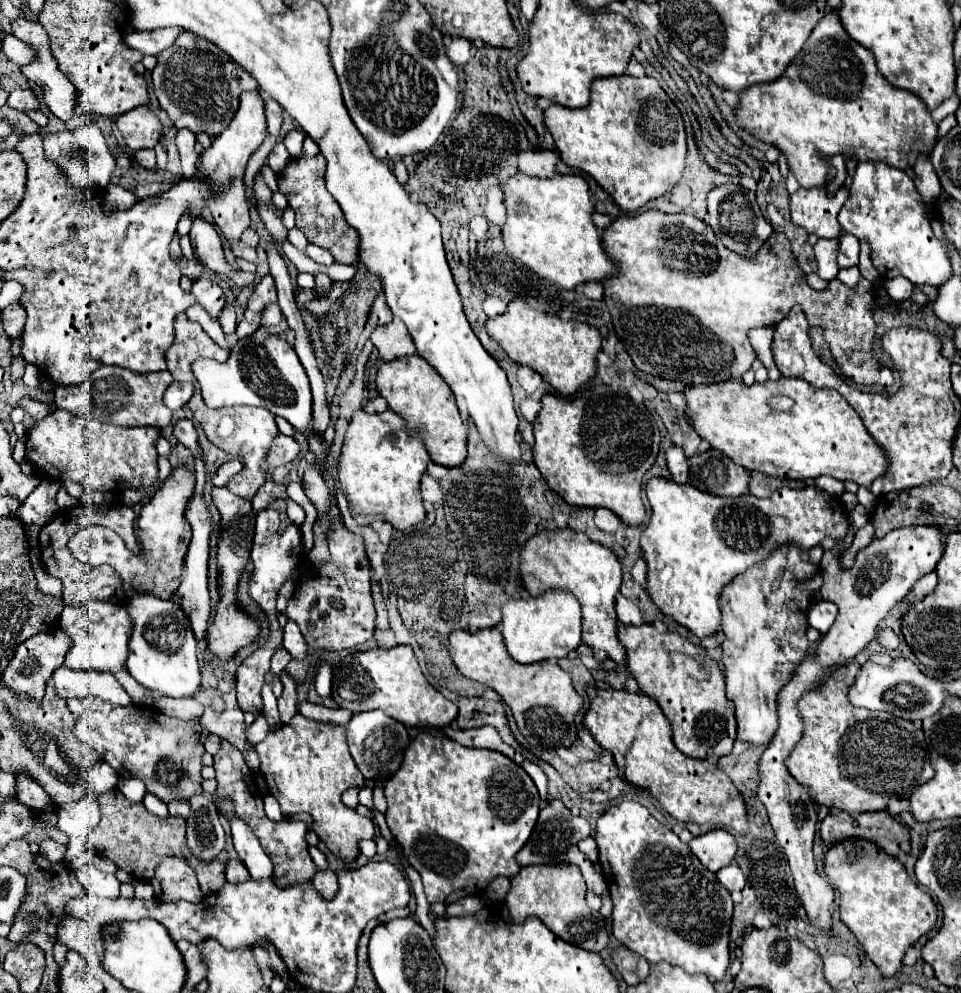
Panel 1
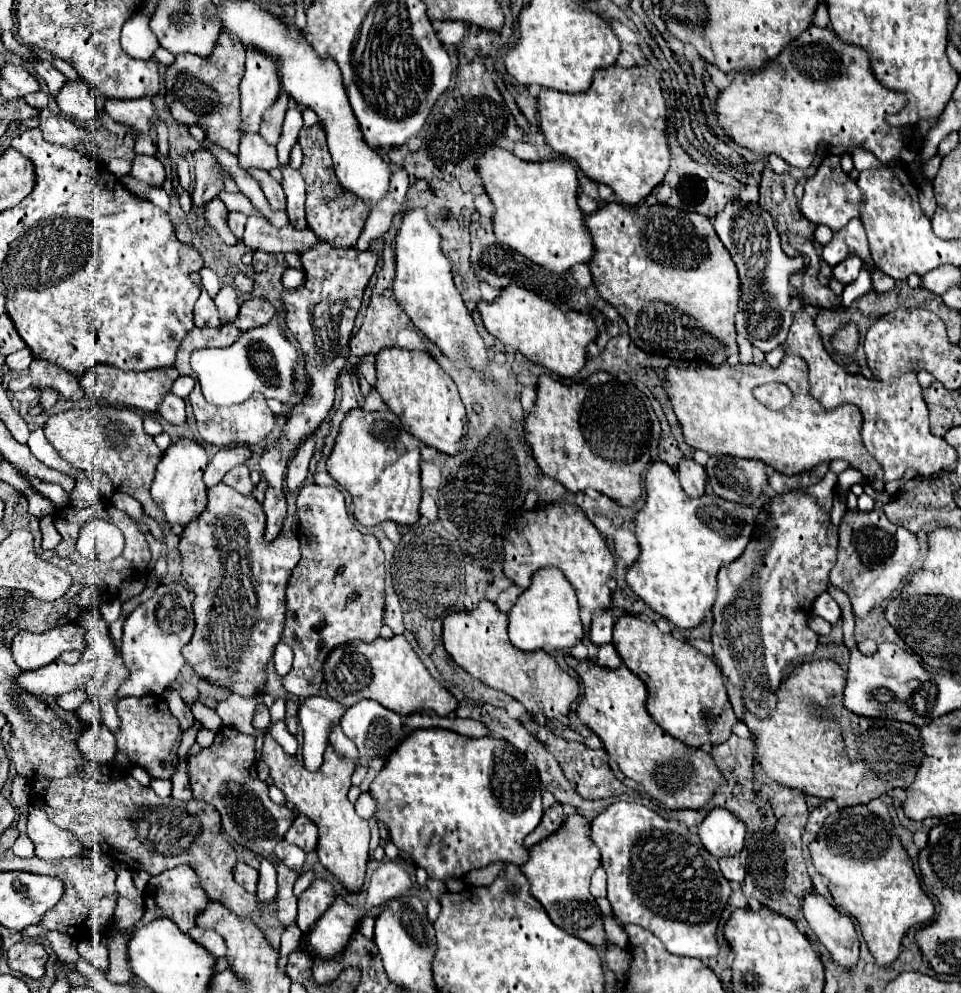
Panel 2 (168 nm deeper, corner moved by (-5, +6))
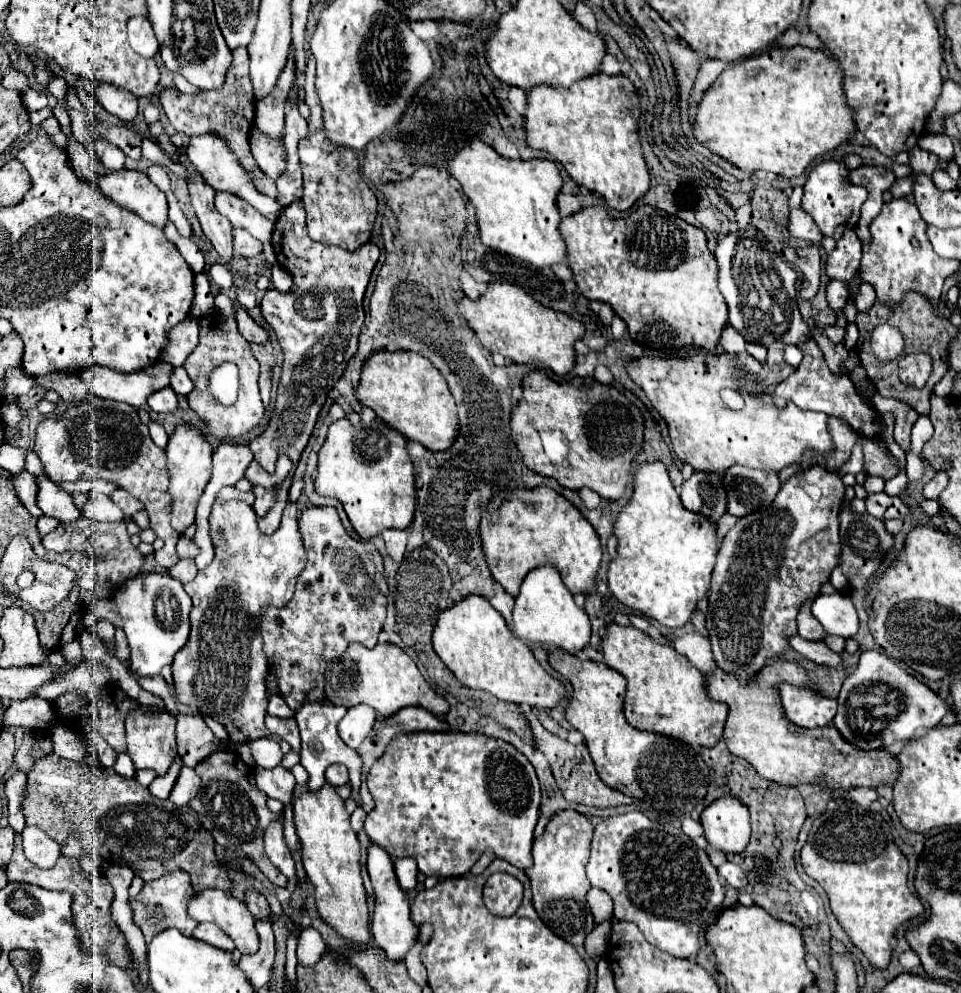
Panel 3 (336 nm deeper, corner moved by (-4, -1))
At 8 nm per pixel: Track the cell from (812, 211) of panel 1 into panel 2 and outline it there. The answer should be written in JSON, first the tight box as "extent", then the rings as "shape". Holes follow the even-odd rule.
{"extent":[800,156,860,232],"shape":[[[826,156],[818,172],[806,180],[804,184],[804,196],[800,200],[800,212],[804,218],[808,218],[814,224],[824,224],[832,232],[838,232],[842,226],[846,226],[852,218],[858,218],[858,204],[860,204],[860,190],[854,180],[842,170],[840,156]]]}

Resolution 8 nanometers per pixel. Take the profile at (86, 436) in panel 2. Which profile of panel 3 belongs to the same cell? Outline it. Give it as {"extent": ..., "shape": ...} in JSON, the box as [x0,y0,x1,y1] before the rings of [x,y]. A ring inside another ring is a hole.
{"extent":[33,393,179,569],"shape":[[[89,393],[87,413],[77,417],[51,417],[39,423],[33,449],[55,483],[95,477],[119,483],[121,489],[129,491],[145,505],[149,513],[149,527],[165,541],[165,547],[155,551],[155,561],[165,569],[171,569],[179,561],[175,553],[179,533],[171,527],[171,495],[167,493],[167,455],[165,449],[159,449],[151,441],[149,429],[141,423],[137,409],[123,403],[103,401],[101,397]],[[105,445],[109,445],[109,453],[99,451],[99,447]],[[107,455],[111,455],[111,463],[107,463]]]}

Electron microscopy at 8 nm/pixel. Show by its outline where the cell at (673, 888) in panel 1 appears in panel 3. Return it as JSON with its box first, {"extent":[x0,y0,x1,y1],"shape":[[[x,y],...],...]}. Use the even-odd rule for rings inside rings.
{"extent":[585,811,725,959],"shape":[[[639,811],[609,817],[595,825],[591,857],[585,871],[591,885],[603,889],[613,899],[615,919],[635,923],[651,945],[681,959],[687,959],[699,951],[699,931],[701,927],[707,927],[709,917],[717,913],[725,895],[717,869],[711,865],[703,849],[699,849],[681,829],[651,821]]]}

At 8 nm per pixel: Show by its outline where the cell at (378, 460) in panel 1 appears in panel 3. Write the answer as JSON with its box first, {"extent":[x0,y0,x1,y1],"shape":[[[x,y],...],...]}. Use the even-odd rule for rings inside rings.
{"extent":[315,419,415,539],"shape":[[[347,419],[333,421],[319,449],[315,491],[343,505],[361,539],[371,539],[385,529],[407,529],[415,511],[415,483],[405,437],[379,419],[371,421],[369,427],[355,427]]]}

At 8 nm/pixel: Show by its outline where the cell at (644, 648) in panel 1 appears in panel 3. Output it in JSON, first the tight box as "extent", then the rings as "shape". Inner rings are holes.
{"extent":[601,623,727,747],"shape":[[[615,623],[607,625],[607,633],[601,639],[601,651],[605,665],[627,679],[623,711],[629,725],[701,747],[711,747],[721,739],[727,705],[709,699],[703,685],[703,673],[693,667],[685,655],[635,627],[621,627]]]}

